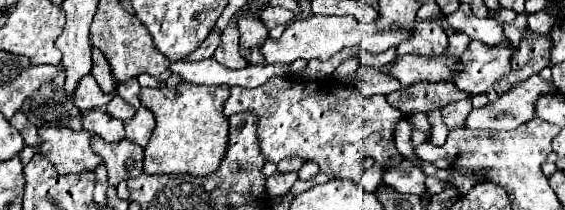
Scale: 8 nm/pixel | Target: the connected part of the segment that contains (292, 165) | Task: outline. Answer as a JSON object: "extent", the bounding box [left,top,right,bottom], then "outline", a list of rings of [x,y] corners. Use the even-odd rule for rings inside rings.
{"extent":[277,158,305,172],"outline":[[[283,158],[277,164],[277,168],[279,168],[279,172],[297,172],[303,164],[305,164],[303,158]]]}

